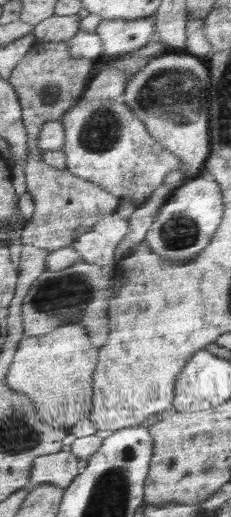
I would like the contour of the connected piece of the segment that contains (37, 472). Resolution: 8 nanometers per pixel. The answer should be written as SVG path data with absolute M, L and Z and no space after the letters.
M73 451L40 456L34 461L32 480L28 488L34 490L40 486L52 484L68 489L86 468L87 463L84 463Z

